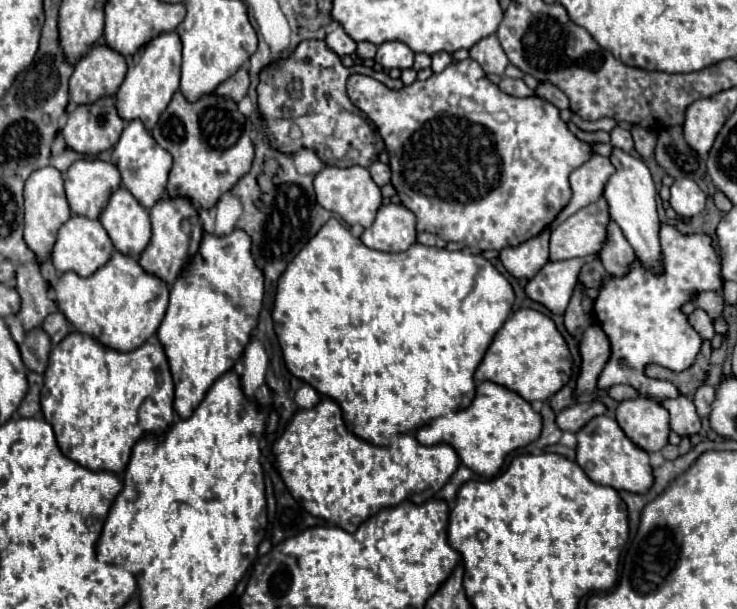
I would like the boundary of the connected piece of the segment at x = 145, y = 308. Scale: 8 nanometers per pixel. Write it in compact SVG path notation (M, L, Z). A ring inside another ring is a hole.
M113 252L109 262L87 278L79 276L75 272L61 274L59 282L55 286L55 292L57 292L59 308L63 310L65 318L75 326L77 332L89 334L95 340L99 340L101 344L111 346L119 352L131 352L131 350L139 348L141 344L145 344L149 340L149 336L153 336L157 332L157 328L165 316L167 302L169 302L169 286L159 276L147 274L135 258L125 256L121 252Z

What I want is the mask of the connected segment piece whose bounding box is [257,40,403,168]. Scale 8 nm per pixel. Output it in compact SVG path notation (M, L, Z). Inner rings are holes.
M305 40L301 42L295 52L287 58L287 60L279 60L275 66L269 66L263 76L261 76L261 86L259 86L259 108L263 112L265 118L265 134L267 134L267 142L271 148L279 150L279 152L287 152L287 154L295 154L299 148L311 148L315 150L321 160L327 166L339 166L339 168L349 168L349 166L363 166L367 168L369 164L373 164L379 154L377 154L377 130L373 126L373 122L369 124L367 116L363 112L359 112L357 106L353 106L353 102L347 96L345 90L345 82L347 78L353 74L367 74L379 82L385 82L385 86L389 86L391 90L401 90L403 84L401 80L391 80L385 72L377 72L373 68L365 68L365 66L353 66L353 68L345 68L341 64L341 58L325 44L325 40ZM351 152L351 164L347 164L345 156Z

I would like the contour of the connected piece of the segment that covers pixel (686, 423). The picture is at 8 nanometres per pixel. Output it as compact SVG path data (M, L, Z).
M687 396L667 398L663 406L669 410L671 416L671 430L679 436L693 436L701 430L701 418L695 410L695 404Z

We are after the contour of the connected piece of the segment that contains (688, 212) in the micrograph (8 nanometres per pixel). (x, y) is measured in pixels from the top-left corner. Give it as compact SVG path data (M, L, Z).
M679 178L671 186L671 208L681 218L691 218L703 214L707 208L707 194L691 178Z

